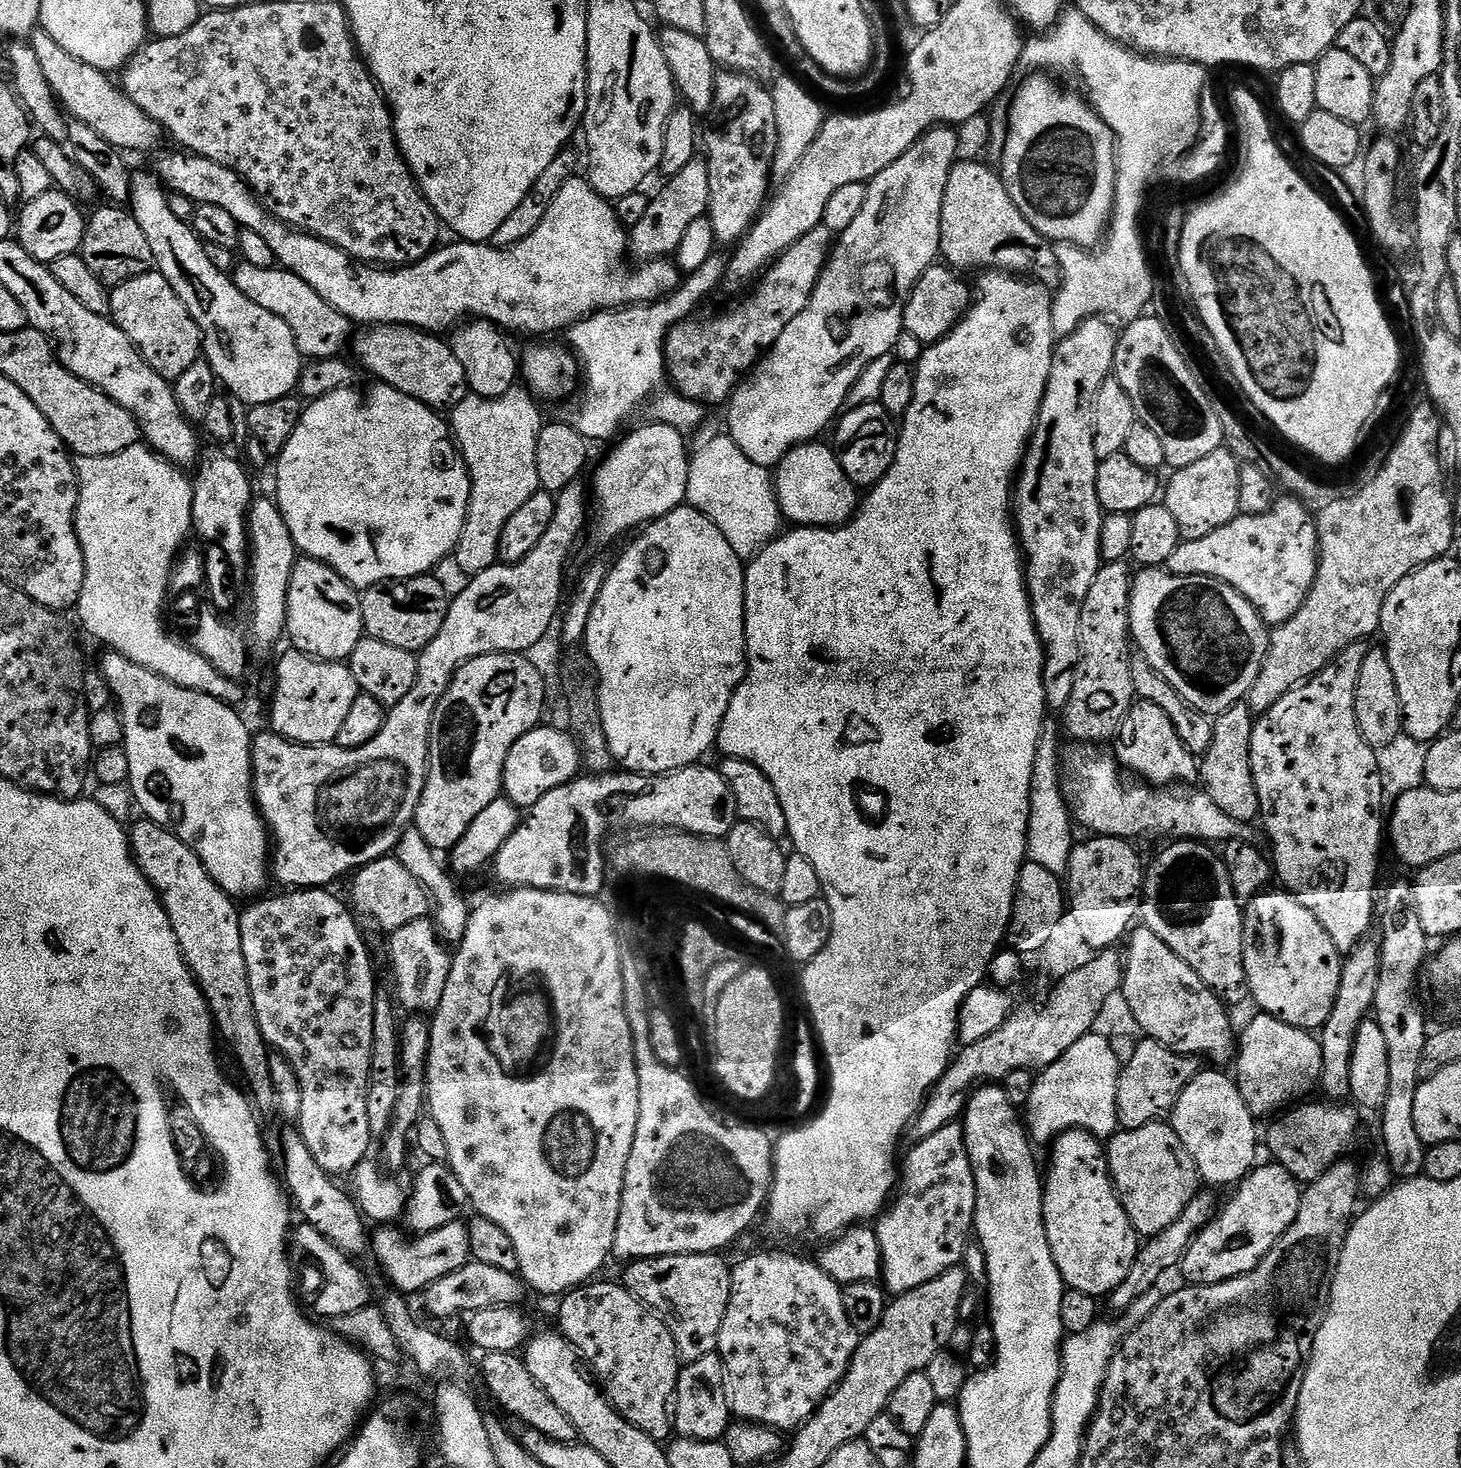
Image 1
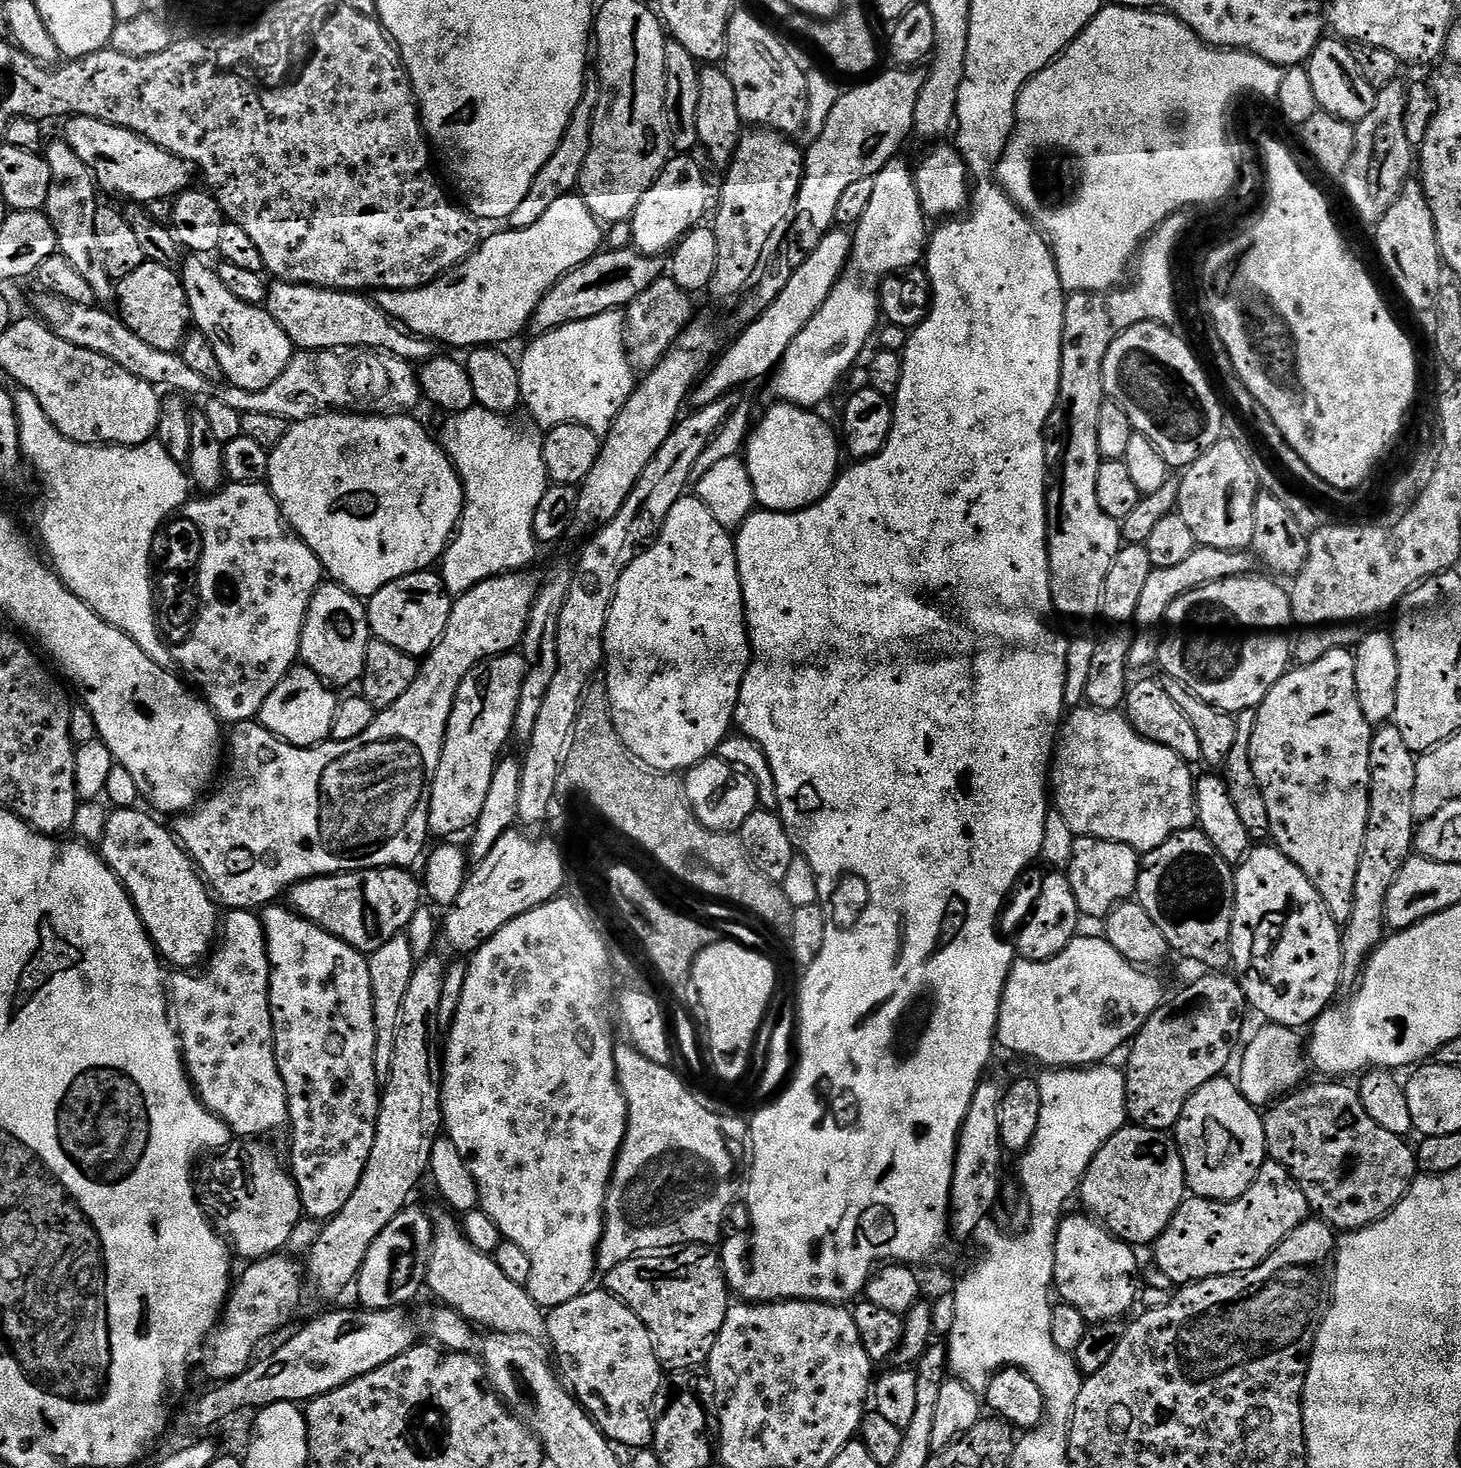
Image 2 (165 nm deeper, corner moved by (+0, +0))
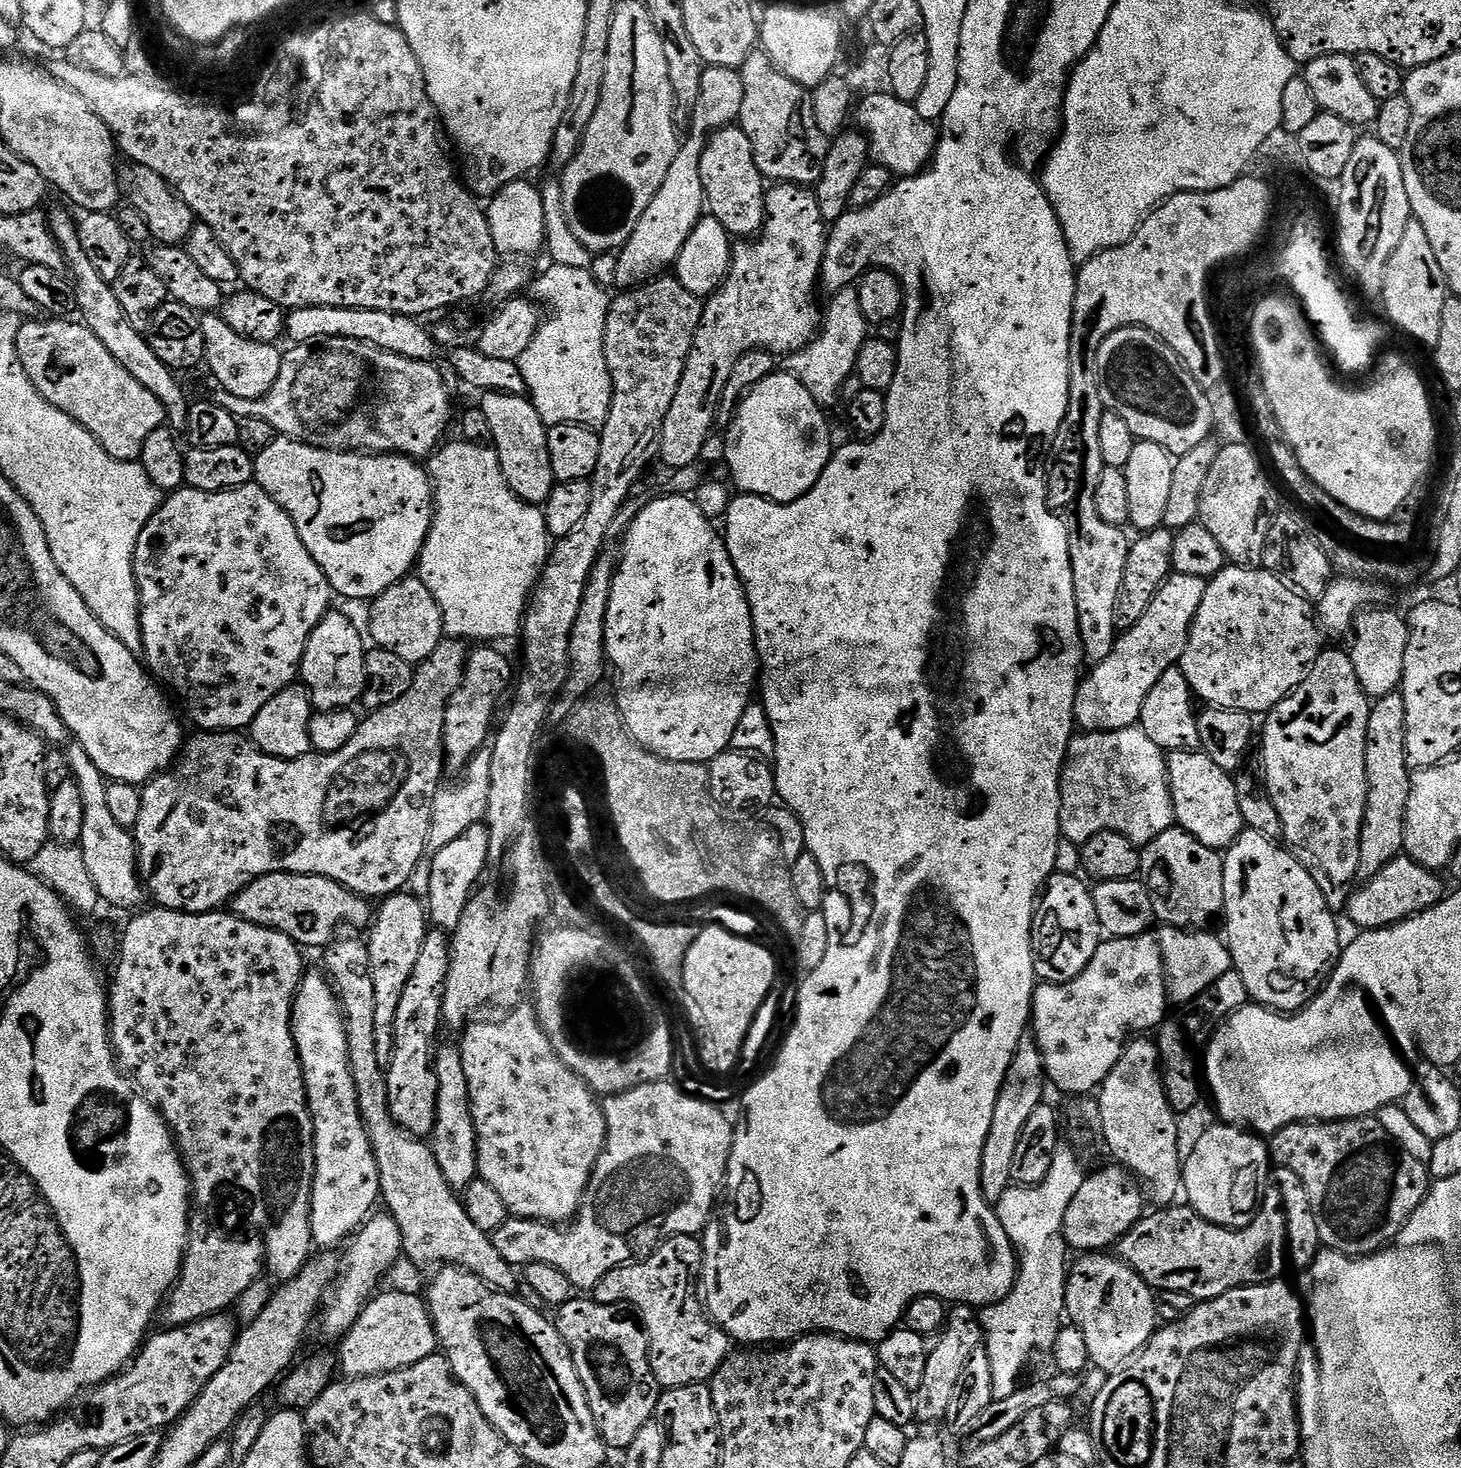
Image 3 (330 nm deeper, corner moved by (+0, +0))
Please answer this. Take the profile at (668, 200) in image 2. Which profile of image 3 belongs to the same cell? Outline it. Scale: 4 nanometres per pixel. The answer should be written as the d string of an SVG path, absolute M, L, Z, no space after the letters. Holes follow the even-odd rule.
M705 67L698 101L688 123L690 136L683 139L678 154L670 164L669 173L659 187L658 194L642 214L634 233L621 248L615 287L620 290L635 288L647 281L651 274L675 263L680 256L686 238L704 214L704 191L702 190L701 158L708 137L720 128L733 125L740 117L745 91L739 69L730 67Z

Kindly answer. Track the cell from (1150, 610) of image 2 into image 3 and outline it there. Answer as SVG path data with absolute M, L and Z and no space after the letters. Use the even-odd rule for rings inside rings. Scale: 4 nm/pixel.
M1172 574L1160 585L1160 589L1154 594L1150 606L1138 622L1127 625L1117 635L1114 650L1102 662L1098 662L1091 669L1092 672L1083 677L1080 686L1076 690L1076 718L1075 723L1085 732L1110 732L1123 728L1133 727L1140 719L1142 702L1146 700L1146 694L1154 688L1154 682L1166 674L1166 670L1177 667L1186 650L1186 642L1190 634L1190 626L1194 614L1198 612L1198 606L1202 602L1202 594L1206 594L1208 581L1197 576L1186 574Z

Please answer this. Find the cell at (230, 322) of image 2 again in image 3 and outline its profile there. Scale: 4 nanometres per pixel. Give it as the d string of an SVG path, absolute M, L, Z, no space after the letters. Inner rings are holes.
M220 314L205 315L200 325L206 338L206 368L212 371L213 378L220 383L219 387L223 391L234 394L236 398L257 400L270 390L270 386L274 386L274 382L278 382L278 370L282 370L284 358L276 344L242 338L242 334L232 330Z

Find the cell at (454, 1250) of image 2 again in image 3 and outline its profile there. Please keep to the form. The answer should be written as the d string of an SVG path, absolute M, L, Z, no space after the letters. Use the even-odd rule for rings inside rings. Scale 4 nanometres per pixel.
M341 935L323 949L322 968L332 991L340 999L356 1101L378 1162L382 1204L388 1207L385 1208L387 1215L398 1222L398 1230L402 1230L403 1255L406 1260L408 1256L412 1264L455 1265L472 1272L499 1292L515 1293L516 1284L518 1288L517 1269L508 1264L498 1250L494 1250L491 1235L474 1226L457 1189L451 1188L446 1178L442 1178L442 1170L438 1170L431 1147L421 1137L398 1126L390 1114L386 1068L378 1062L374 1043L374 978L370 974L370 954L367 943L356 937L359 935L348 935L352 936Z

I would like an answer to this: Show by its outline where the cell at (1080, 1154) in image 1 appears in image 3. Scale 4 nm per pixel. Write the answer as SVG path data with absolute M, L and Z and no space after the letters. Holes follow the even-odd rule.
M1107 1251L1089 1252L1077 1255L1075 1259L1076 1265L1073 1263L1067 1269L1064 1310L1067 1319L1082 1330L1082 1338L1086 1338L1089 1361L1097 1364L1104 1374L1111 1374L1141 1352L1148 1339L1158 1331L1158 1296L1119 1255Z

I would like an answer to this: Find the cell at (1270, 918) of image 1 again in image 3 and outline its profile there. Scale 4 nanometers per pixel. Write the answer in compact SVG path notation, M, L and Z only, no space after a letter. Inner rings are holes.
M1240 833L1240 837L1223 853L1224 857L1224 924L1232 967L1242 974L1249 997L1257 1005L1281 1014L1291 1014L1305 1008L1324 987L1335 963L1340 958L1342 940L1336 929L1337 917L1328 908L1326 898L1310 878L1310 874L1287 848L1262 834Z

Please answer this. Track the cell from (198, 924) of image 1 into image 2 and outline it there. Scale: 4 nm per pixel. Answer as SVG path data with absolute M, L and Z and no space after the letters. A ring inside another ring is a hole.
M112 810L108 813L104 837L98 841L100 857L108 863L108 868L124 883L124 889L130 894L148 936L156 951L173 969L192 970L203 965L209 959L218 933L222 928L222 912L217 901L210 895L210 889L200 875L196 863L176 838L171 827L159 824L155 815L147 816L141 810Z

